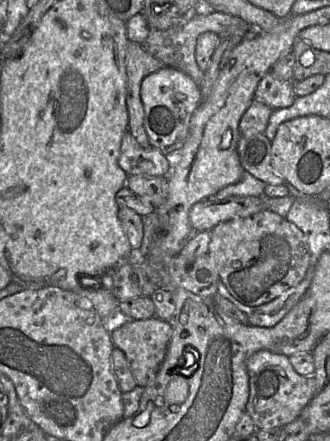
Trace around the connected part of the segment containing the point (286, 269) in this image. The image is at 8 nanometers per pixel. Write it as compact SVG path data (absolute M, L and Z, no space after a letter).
M263 210L248 217L234 217L210 230L207 254L214 260L221 283L238 301L259 306L296 286L310 262L304 233L286 217Z

